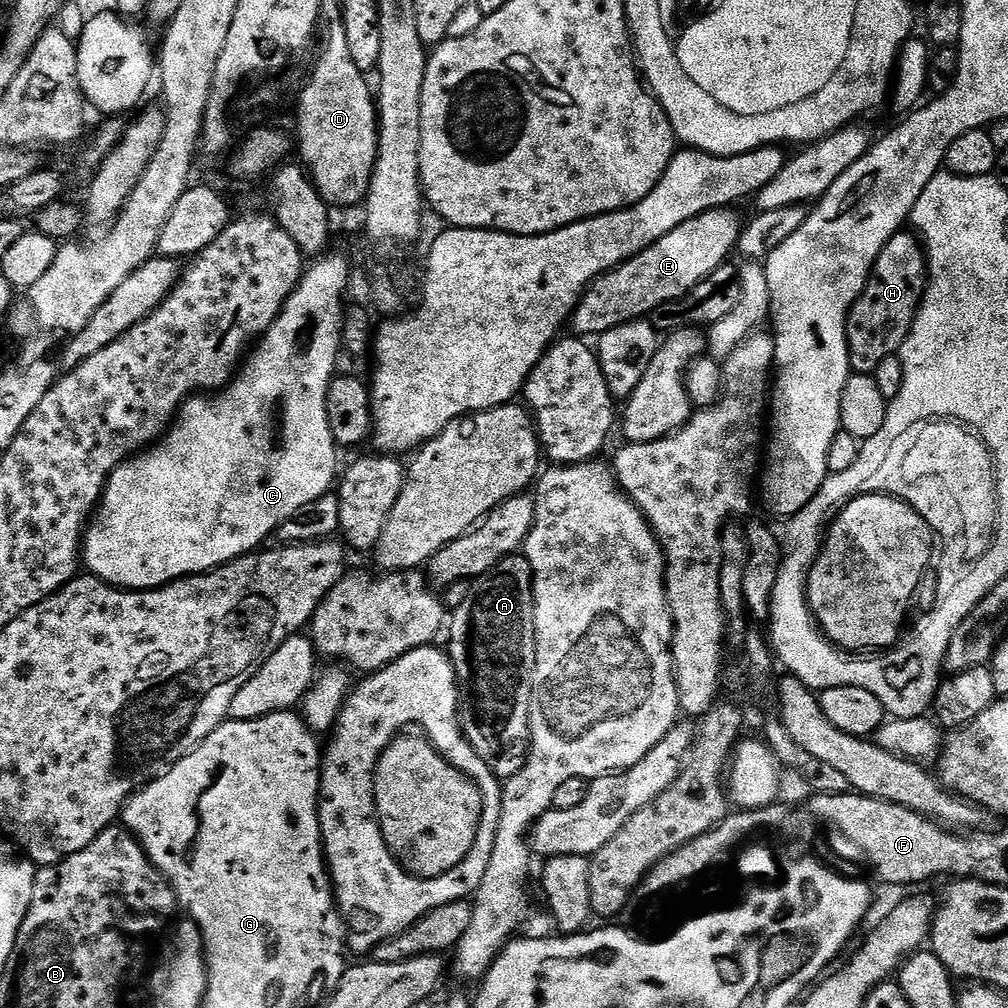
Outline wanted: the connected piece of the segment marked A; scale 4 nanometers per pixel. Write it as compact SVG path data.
M523 555L508 556L471 581L465 602L451 613L447 632L446 651L456 671L456 687L460 689L460 729L470 742L474 756L494 775L500 776L501 781L506 781L524 768L532 742L528 715L532 667L536 661L536 631L532 613L532 570Z

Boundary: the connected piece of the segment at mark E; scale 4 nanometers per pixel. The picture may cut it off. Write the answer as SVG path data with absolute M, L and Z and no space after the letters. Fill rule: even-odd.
M731 207L715 208L682 222L682 226L658 238L654 246L642 250L625 264L619 264L616 268L605 272L603 276L599 276L593 284L589 284L577 300L576 309L570 314L570 328L573 328L571 331L580 338L589 338L588 336L599 338L618 326L629 324L631 320L646 318L658 306L675 304L729 259L728 251L731 248L733 251L739 243L741 227L742 219L740 220L739 214Z

